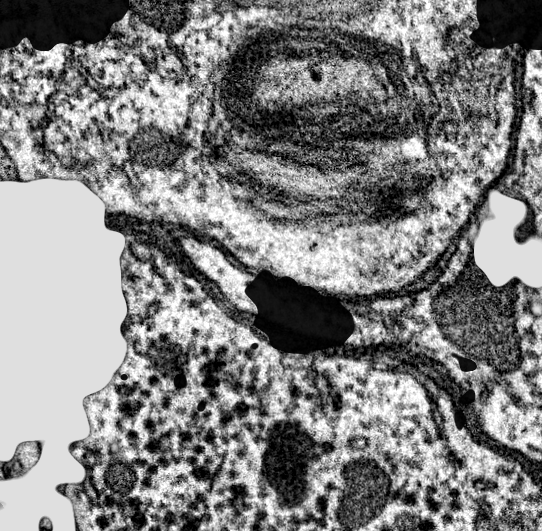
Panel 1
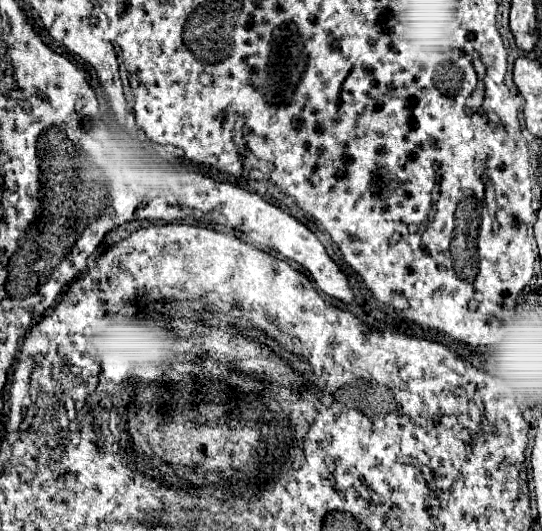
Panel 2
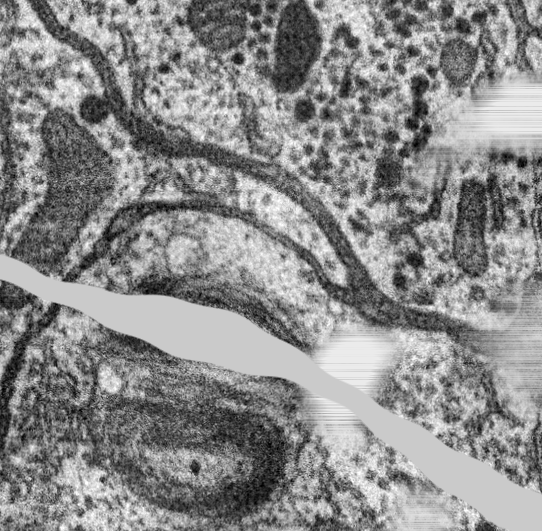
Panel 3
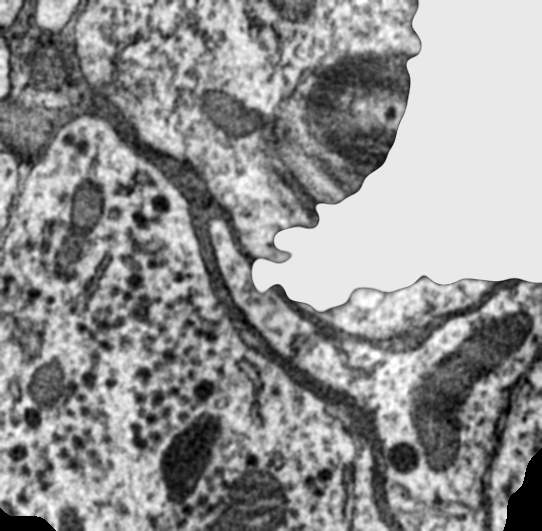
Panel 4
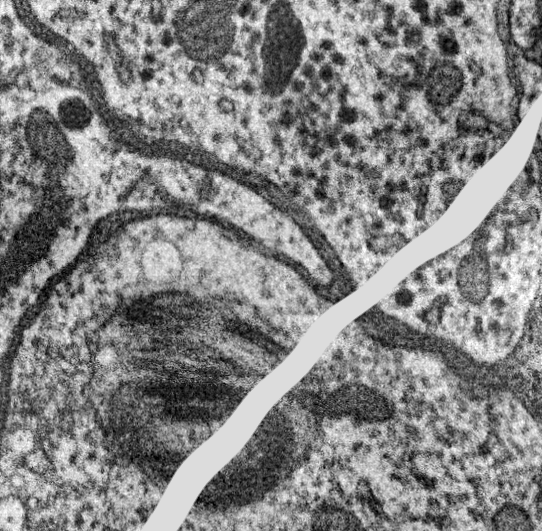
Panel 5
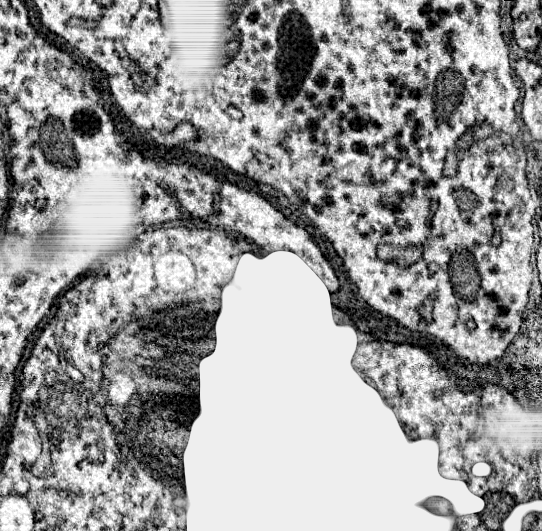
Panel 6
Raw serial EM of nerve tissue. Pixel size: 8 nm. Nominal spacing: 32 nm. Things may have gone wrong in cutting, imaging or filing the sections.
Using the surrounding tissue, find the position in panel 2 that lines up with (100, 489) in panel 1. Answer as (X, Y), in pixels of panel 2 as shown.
(470, 66)

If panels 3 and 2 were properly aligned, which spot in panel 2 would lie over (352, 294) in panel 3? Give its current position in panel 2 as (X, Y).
(348, 302)

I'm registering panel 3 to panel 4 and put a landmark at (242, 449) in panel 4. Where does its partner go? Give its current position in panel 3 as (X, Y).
(249, 66)

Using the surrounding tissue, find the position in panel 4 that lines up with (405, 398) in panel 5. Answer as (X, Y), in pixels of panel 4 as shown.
(190, 106)

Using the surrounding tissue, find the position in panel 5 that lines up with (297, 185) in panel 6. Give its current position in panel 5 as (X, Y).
(287, 177)

